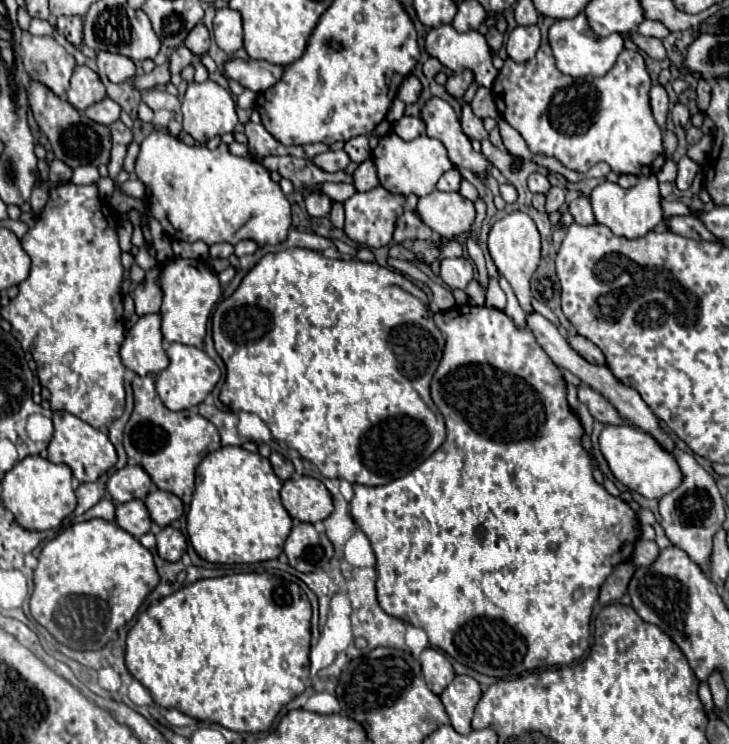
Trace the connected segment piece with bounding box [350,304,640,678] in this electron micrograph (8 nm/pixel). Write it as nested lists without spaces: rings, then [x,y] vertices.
[[[468,304],[454,306],[450,310],[434,314],[434,322],[444,334],[446,344],[442,360],[434,372],[430,390],[432,390],[432,400],[442,412],[446,422],[446,440],[418,468],[414,468],[410,474],[398,480],[392,480],[390,484],[384,486],[356,484],[354,498],[350,500],[350,516],[356,522],[356,526],[366,534],[366,538],[372,542],[372,550],[376,554],[378,604],[388,616],[400,618],[416,628],[422,628],[428,634],[428,640],[434,648],[444,650],[460,664],[486,676],[510,678],[544,666],[570,664],[572,660],[578,660],[588,648],[590,614],[602,582],[614,570],[614,566],[632,558],[634,540],[638,540],[640,536],[636,516],[624,500],[610,496],[604,486],[594,482],[592,462],[580,444],[584,428],[568,406],[562,374],[558,366],[546,356],[546,352],[542,352],[532,332],[518,330],[512,324],[512,320],[496,308],[468,306]]]

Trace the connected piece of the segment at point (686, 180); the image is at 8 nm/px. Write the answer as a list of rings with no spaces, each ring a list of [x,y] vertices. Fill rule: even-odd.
[[[688,156],[680,158],[680,162],[678,162],[678,178],[676,178],[678,190],[688,190],[694,176],[698,174],[698,170],[700,170],[700,166],[696,162],[692,162]]]

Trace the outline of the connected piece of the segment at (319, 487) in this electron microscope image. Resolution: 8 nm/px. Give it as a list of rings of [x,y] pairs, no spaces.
[[[294,476],[284,482],[280,490],[282,506],[292,520],[320,522],[332,514],[332,496],[326,486],[312,476]]]

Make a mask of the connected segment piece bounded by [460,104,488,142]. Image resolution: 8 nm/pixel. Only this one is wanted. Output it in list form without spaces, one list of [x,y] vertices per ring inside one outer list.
[[[464,104],[462,106],[460,124],[462,132],[464,132],[470,140],[480,140],[480,142],[482,142],[482,140],[486,140],[488,132],[484,130],[482,120],[480,120],[480,118],[476,118],[476,116],[472,114],[470,104]]]

